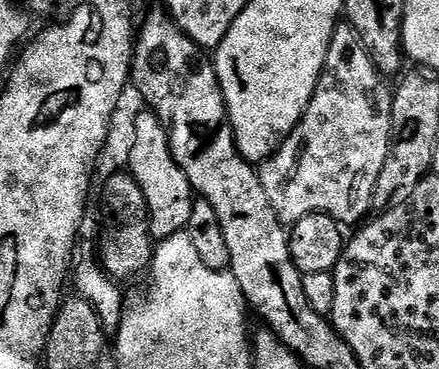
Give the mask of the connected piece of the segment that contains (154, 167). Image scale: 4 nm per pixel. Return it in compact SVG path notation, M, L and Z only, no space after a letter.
M145 109L139 113L135 128L136 142L132 148L127 170L135 177L135 181L139 181L139 189L143 189L143 197L147 197L149 228L154 240L160 241L188 228L195 192L191 181L187 181L187 173L179 169L171 153L165 126L157 114Z

